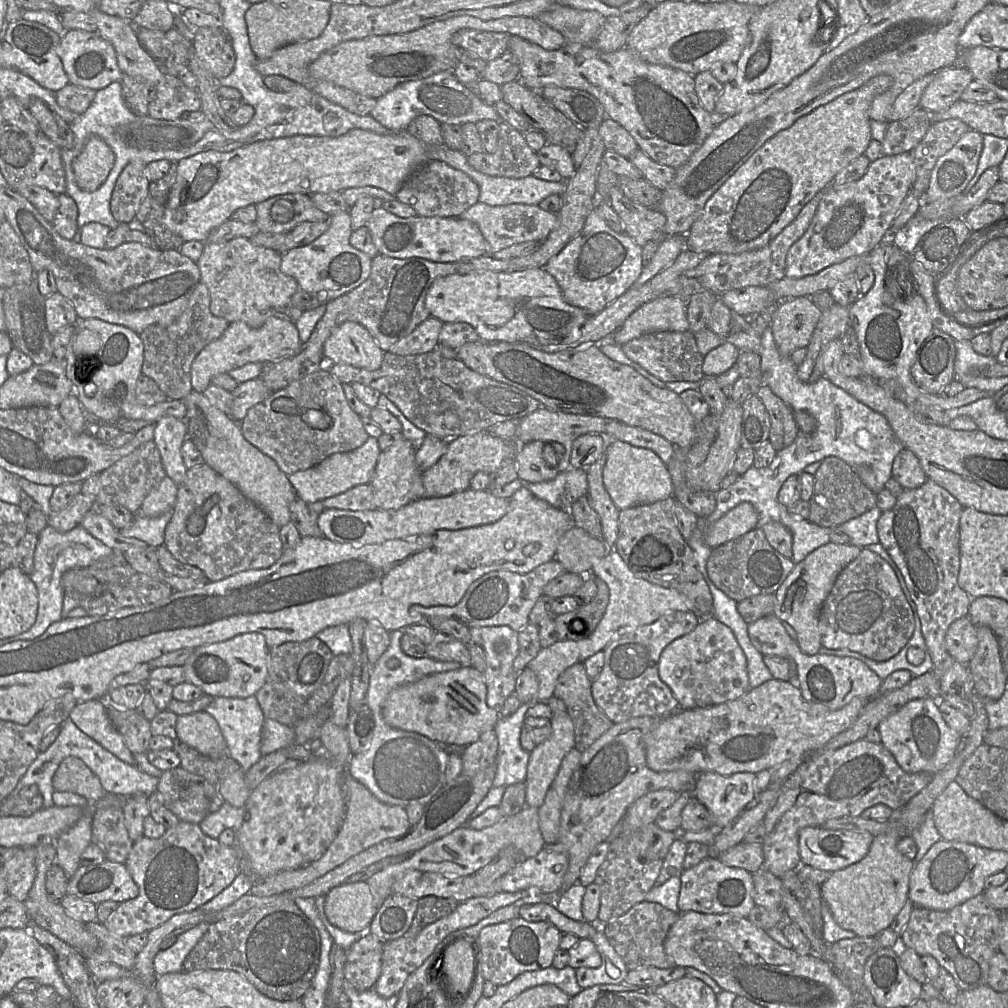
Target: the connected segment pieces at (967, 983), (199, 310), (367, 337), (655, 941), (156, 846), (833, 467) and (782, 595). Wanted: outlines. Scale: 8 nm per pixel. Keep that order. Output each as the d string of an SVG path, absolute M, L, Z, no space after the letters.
M979 894L947 911L937 911L914 906L905 930L899 937L900 947L914 949L920 956L934 957L940 966L954 978L960 990L971 990L988 984L991 958L999 952L999 930L1002 914L987 901L985 894Z
M198 283L180 316L168 326L151 325L139 333L144 346L144 359L141 372L156 382L162 392L171 400L183 400L191 391L190 369L195 357L209 343L219 338L227 329L229 322L210 312L210 295L203 283Z
M347 321L332 331L323 354L327 365L348 364L375 371L381 367L385 352L363 325Z
M644 900L609 923L598 921L597 931L603 932L629 971L643 967L667 969L674 967L674 963L665 953L664 941L677 918L677 913L658 903Z
M180 821L160 838L143 836L133 843L125 865L138 886L137 897L119 904L117 910L104 922L105 927L122 938L149 932L172 916L199 909L227 888L241 872L241 855L236 846L225 846L218 839L205 835L199 824Z
M830 456L823 459L813 476L815 484L809 500L808 520L818 526L836 528L877 507L877 494L864 484L849 464L838 457Z
M829 542L812 551L793 570L775 592L776 604L773 614L782 622L787 622L796 631L796 642L800 649L815 655L822 647L820 634L820 609L829 595L840 572L855 560L862 548L852 544Z

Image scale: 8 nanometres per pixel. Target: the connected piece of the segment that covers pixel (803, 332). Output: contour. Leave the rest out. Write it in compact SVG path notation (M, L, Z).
M809 296L780 301L770 325L779 353L790 357L796 349L807 347L821 315Z

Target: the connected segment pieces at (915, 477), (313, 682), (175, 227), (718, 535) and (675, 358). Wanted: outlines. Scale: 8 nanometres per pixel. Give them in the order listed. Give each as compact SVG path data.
M905 447L893 461L892 477L904 489L919 488L928 480L917 456Z
M317 636L302 642L286 642L272 648L266 683L255 694L264 717L295 726L300 721L301 709L322 684L334 657L329 647Z
M353 129L339 137L297 135L258 141L231 152L198 153L176 163L176 177L165 206L164 223L184 242L205 242L208 235L230 219L234 211L278 195L291 193L311 195L373 186L395 196L416 170L431 161L428 157L428 147L406 130L380 135L362 129Z
M741 502L706 528L704 541L709 547L716 548L757 528L757 524L755 507L749 502Z
M689 330L647 333L621 347L628 358L663 382L699 382L705 376L702 368L704 356L698 349L695 334Z

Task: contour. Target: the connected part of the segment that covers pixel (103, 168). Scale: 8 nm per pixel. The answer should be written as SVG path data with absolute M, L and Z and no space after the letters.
M90 136L83 149L72 161L77 186L85 192L94 192L106 180L114 165L114 153L98 136Z

